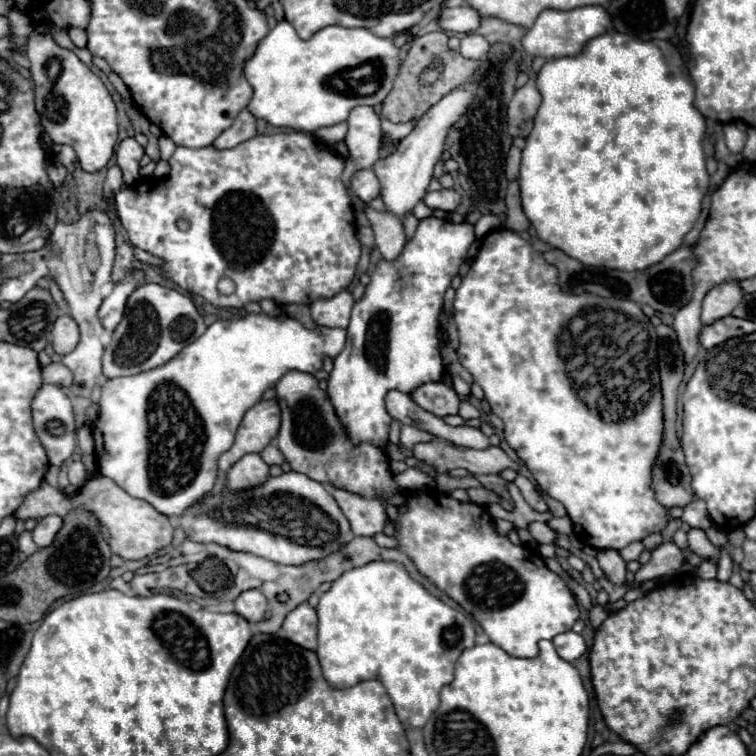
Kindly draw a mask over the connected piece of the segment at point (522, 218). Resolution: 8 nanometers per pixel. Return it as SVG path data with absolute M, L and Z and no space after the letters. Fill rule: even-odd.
M517 180L509 182L507 188L507 228L515 232L523 232L529 228L529 220L521 208L521 198L519 198L519 184Z

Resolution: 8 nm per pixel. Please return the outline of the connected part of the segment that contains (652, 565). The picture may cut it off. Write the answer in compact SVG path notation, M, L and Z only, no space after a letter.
M673 542L661 544L651 554L651 560L645 566L641 566L641 570L635 574L635 582L631 584L631 588L639 588L645 582L661 578L661 576L673 576L679 572L683 562L685 562L685 558L683 558L681 550L677 546L673 546Z

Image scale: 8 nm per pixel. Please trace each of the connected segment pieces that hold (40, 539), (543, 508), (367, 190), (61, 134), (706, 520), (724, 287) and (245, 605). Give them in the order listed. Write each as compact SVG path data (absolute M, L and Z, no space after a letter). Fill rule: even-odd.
M59 516L41 518L41 520L37 522L35 530L33 530L33 540L35 540L35 544L37 544L39 548L47 548L47 546L55 540L57 532L61 530L61 526L63 526L63 520L61 520Z
M517 474L517 478L515 478L513 482L517 484L517 488L521 490L525 502L527 502L533 510L537 510L537 512L547 512L547 504L545 504L545 500L541 498L537 486L535 486L531 480L527 480L525 476L519 476L519 474Z
M369 168L359 170L351 178L351 190L357 194L357 198L371 202L377 196L381 196L381 182L377 180L377 176Z
M35 30L27 42L27 56L31 60L31 76L35 82L35 104L45 132L55 144L69 144L77 152L77 160L85 172L97 172L107 166L117 144L117 108L101 82L71 50L55 44L45 30Z
M693 500L693 504L687 504L683 508L681 520L687 522L691 528L699 528L699 530L709 530L715 526L705 502L701 502L701 500Z
M737 280L713 286L703 300L703 312L701 312L703 324L711 324L713 320L729 316L733 308L743 300L743 296L745 292Z
M247 590L239 594L235 600L235 612L243 616L247 622L261 622L267 610L267 598L261 594L261 590Z

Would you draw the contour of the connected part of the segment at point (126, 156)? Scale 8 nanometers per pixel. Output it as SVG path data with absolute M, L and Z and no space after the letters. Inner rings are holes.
M125 138L117 148L117 166L123 172L123 180L127 186L139 180L139 160L145 156L143 146L135 138Z

